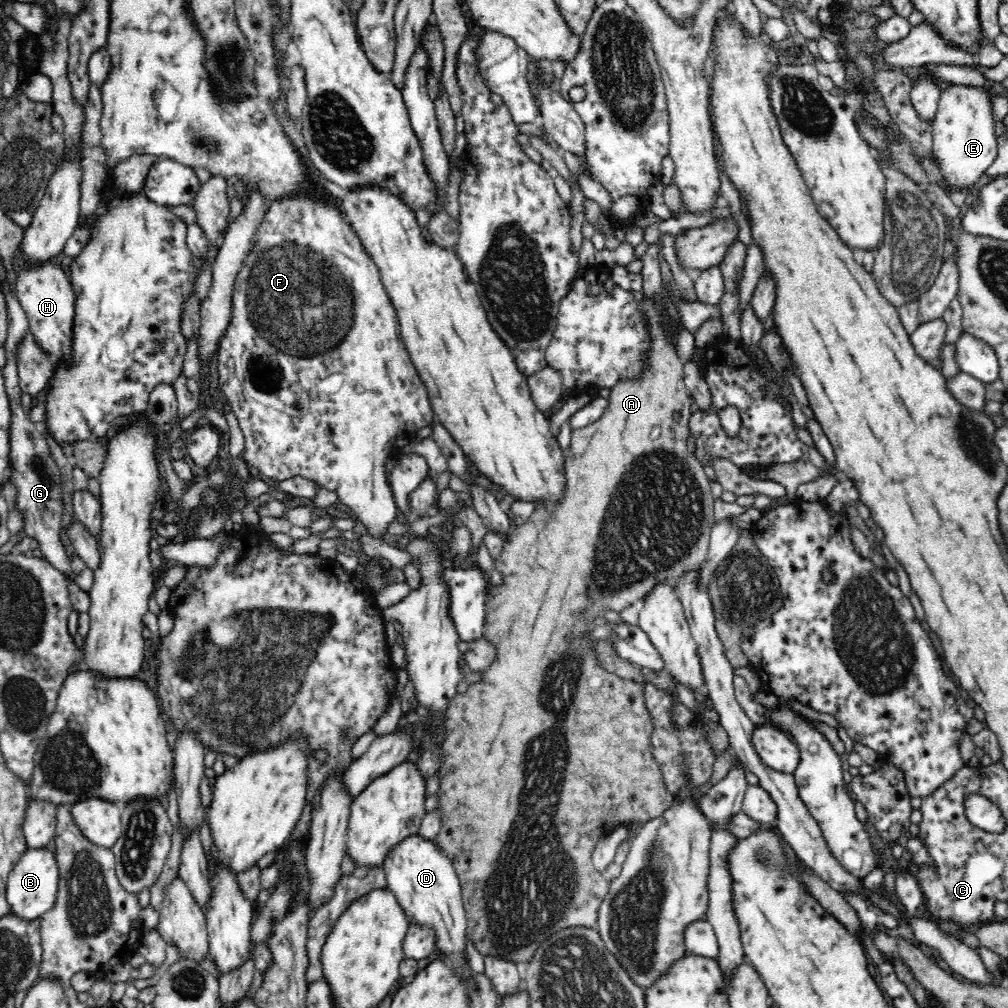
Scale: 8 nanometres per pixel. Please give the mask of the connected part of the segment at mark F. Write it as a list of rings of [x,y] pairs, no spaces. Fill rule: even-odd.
[[[288,197],[272,203],[266,210],[255,234],[253,250],[248,253],[244,266],[238,272],[232,288],[232,317],[224,336],[219,340],[218,362],[219,389],[229,400],[239,426],[244,434],[243,458],[248,466],[255,466],[274,481],[303,476],[321,487],[336,492],[338,500],[349,506],[356,519],[365,527],[371,538],[383,540],[398,512],[392,489],[388,485],[386,464],[391,450],[410,444],[418,436],[418,430],[435,421],[431,401],[416,367],[411,361],[400,334],[400,325],[388,293],[382,284],[376,263],[366,252],[360,237],[350,229],[345,213],[334,203],[310,197]]]

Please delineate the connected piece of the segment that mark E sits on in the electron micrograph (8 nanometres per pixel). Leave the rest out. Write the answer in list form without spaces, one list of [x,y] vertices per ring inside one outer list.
[[[943,86],[936,118],[932,120],[932,158],[949,191],[964,191],[980,183],[996,160],[991,96],[977,86]]]

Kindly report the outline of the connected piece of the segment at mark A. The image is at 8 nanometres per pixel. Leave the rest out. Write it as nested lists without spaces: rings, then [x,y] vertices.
[[[644,299],[641,302],[641,309],[646,315],[646,321],[649,322],[649,329],[651,332],[651,347],[649,348],[649,357],[647,358],[647,364],[649,367],[647,371],[641,376],[641,379],[637,381],[620,381],[618,384],[615,384],[610,391],[609,396],[609,405],[606,409],[605,415],[600,417],[596,422],[584,426],[584,428],[576,428],[571,432],[571,441],[568,445],[568,449],[565,452],[565,473],[567,478],[567,491],[565,492],[563,501],[552,507],[551,509],[546,509],[546,507],[538,507],[533,512],[532,516],[528,518],[528,521],[523,525],[523,527],[514,527],[513,537],[510,538],[510,542],[504,544],[503,552],[500,552],[500,557],[498,559],[492,559],[492,566],[498,572],[502,572],[504,576],[504,584],[501,586],[495,586],[490,579],[489,573],[480,568],[480,571],[487,576],[487,598],[486,598],[486,618],[484,618],[484,632],[483,636],[492,643],[492,647],[496,650],[496,659],[481,672],[481,679],[475,684],[467,688],[463,693],[458,693],[452,702],[447,708],[447,716],[445,720],[445,737],[443,742],[440,744],[440,764],[438,764],[438,770],[436,770],[435,776],[439,780],[439,787],[436,795],[438,817],[440,817],[440,830],[439,833],[435,836],[433,843],[452,861],[453,867],[459,876],[460,884],[462,887],[462,896],[463,896],[463,905],[465,906],[465,911],[467,912],[467,936],[470,936],[470,942],[475,946],[475,949],[481,954],[482,958],[485,956],[496,956],[504,958],[510,962],[519,963],[519,962],[529,962],[533,957],[536,948],[540,946],[540,942],[544,942],[548,936],[552,936],[556,931],[562,930],[563,928],[575,927],[575,926],[587,926],[588,928],[596,928],[598,919],[600,918],[600,903],[603,901],[605,896],[608,896],[609,893],[609,880],[605,878],[605,875],[598,871],[595,866],[592,864],[591,854],[595,844],[602,838],[604,835],[609,833],[614,827],[618,825],[628,824],[629,821],[636,821],[637,823],[645,823],[649,820],[656,819],[659,816],[662,816],[662,813],[672,804],[675,799],[674,794],[668,793],[668,789],[665,785],[665,778],[663,772],[660,770],[660,765],[657,763],[657,760],[652,754],[652,745],[651,738],[652,733],[654,732],[654,723],[652,715],[648,708],[646,708],[645,703],[645,694],[644,694],[644,685],[636,681],[629,681],[619,676],[616,676],[606,669],[600,667],[597,664],[597,659],[595,658],[595,653],[593,652],[594,641],[588,640],[582,637],[584,631],[590,632],[594,630],[594,618],[600,623],[603,619],[602,612],[604,608],[610,608],[610,610],[615,610],[618,612],[623,608],[626,608],[638,601],[643,601],[646,599],[654,590],[658,584],[664,584],[664,582],[669,582],[671,586],[676,588],[678,586],[678,580],[684,578],[684,573],[690,571],[696,571],[701,568],[702,564],[706,561],[707,553],[709,550],[709,540],[711,536],[711,531],[714,526],[714,496],[710,492],[710,480],[706,473],[704,473],[704,468],[702,463],[696,460],[696,458],[690,453],[688,453],[688,448],[686,447],[686,440],[688,440],[688,432],[690,432],[689,420],[692,416],[690,411],[690,405],[692,403],[691,395],[687,390],[684,380],[684,363],[680,361],[672,341],[668,339],[666,335],[666,329],[662,325],[661,314],[659,310],[652,305],[650,299]]]

